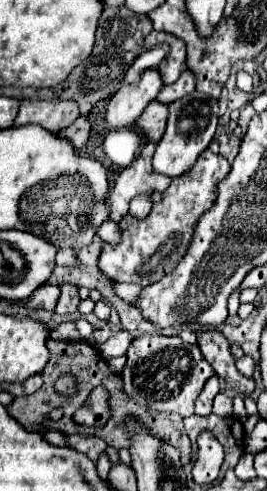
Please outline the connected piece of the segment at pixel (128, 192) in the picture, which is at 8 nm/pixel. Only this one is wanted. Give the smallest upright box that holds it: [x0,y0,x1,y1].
[107,143,171,223]

